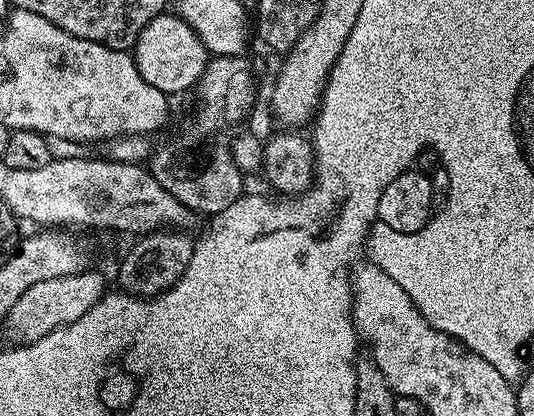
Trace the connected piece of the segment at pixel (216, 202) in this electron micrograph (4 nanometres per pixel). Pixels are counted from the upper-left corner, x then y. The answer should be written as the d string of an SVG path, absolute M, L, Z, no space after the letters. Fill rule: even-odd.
M241 56L209 58L200 82L194 88L194 95L200 98L200 104L192 119L192 131L200 135L200 155L180 155L184 151L184 143L176 139L173 143L166 144L161 151L159 148L150 159L150 170L158 185L162 185L170 197L182 201L182 205L189 207L197 216L221 215L246 191L245 176L232 160L229 144L220 143L220 138L227 131L235 132L241 126L239 123L251 113L252 106L256 103L256 79L246 60Z

